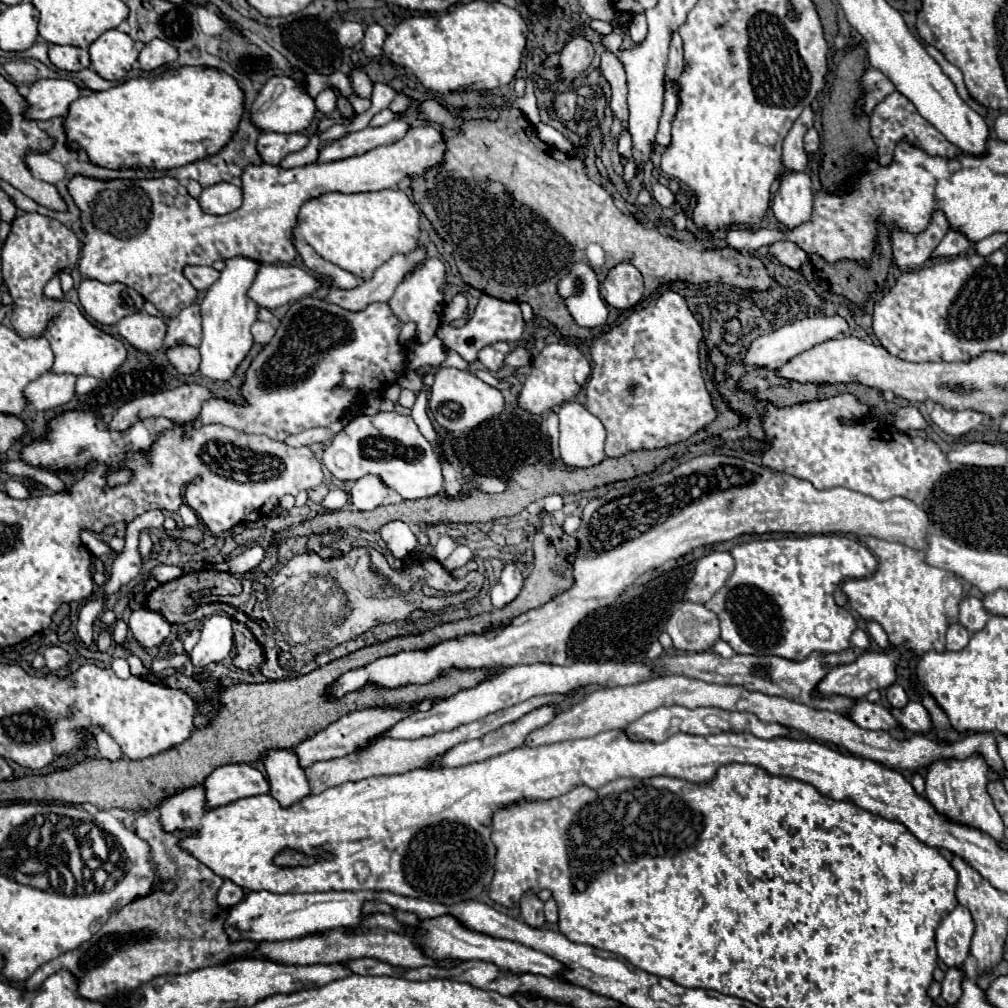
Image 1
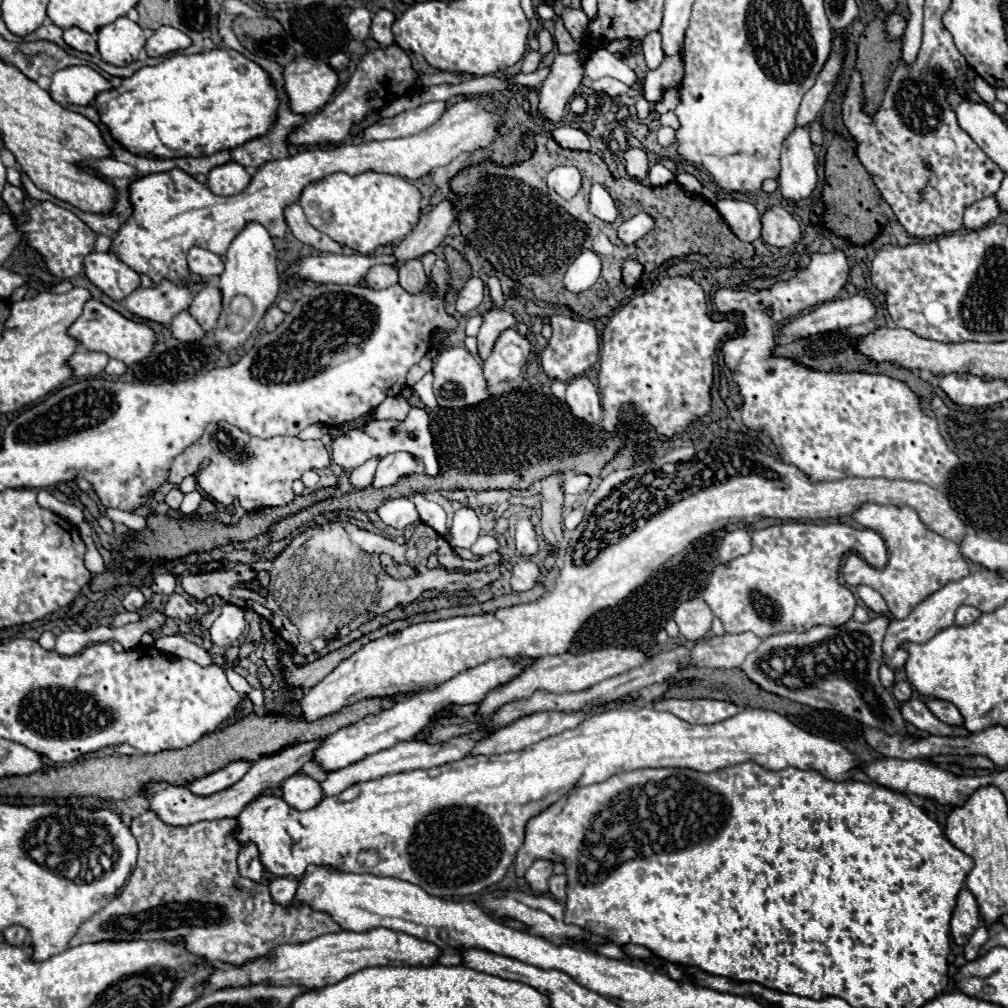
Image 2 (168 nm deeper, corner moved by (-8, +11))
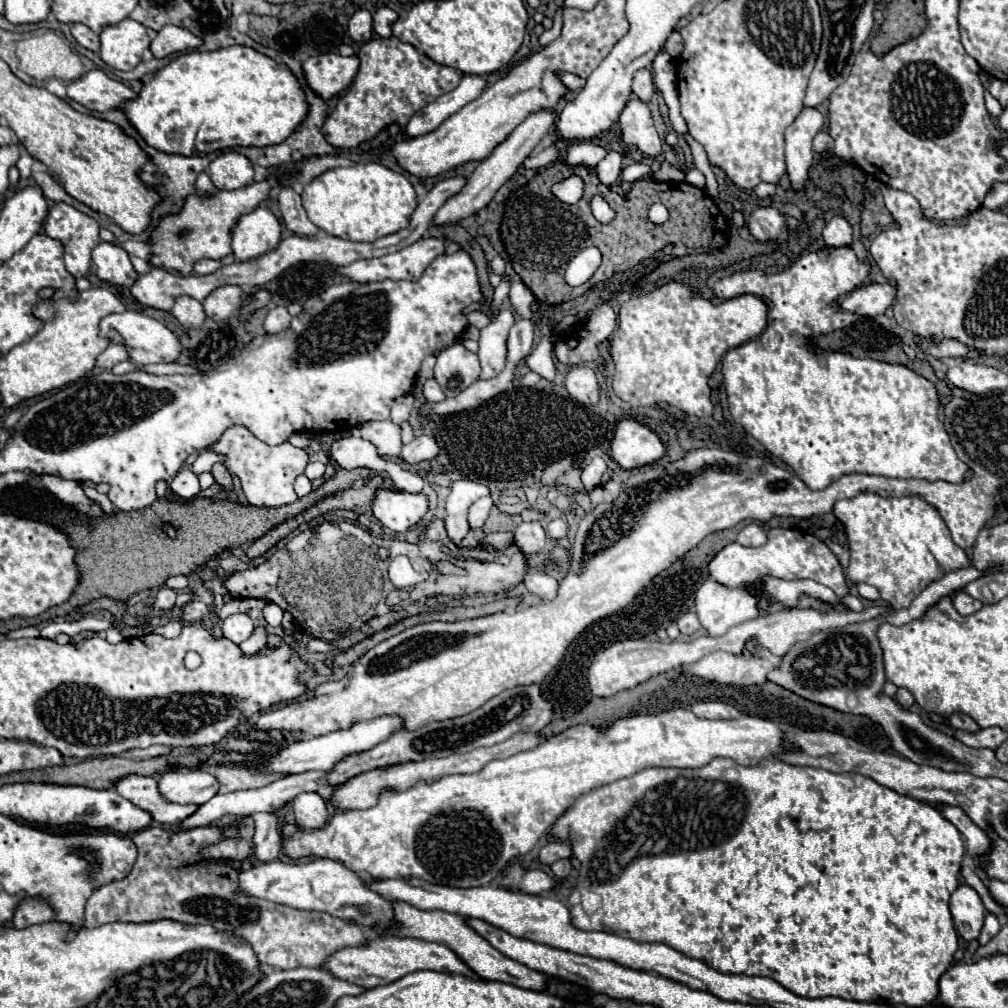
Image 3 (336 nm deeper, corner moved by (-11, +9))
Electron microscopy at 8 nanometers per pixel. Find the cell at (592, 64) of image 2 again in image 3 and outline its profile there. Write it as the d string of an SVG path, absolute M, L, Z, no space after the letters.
M639 69L633 77L633 93L643 101L649 103L653 93L655 93L655 85L653 85L653 75L649 69Z

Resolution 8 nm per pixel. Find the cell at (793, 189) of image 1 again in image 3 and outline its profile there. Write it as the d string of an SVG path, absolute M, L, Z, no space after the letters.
M805 107L799 117L785 131L785 163L791 187L803 189L809 179L809 167L813 163L811 141L823 127L823 115L819 109Z

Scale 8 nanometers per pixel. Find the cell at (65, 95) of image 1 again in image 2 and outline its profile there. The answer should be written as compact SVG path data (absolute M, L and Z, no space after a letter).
M80 65L54 73L50 95L58 103L72 103L86 107L94 103L98 93L108 89L112 89L112 85L106 77L102 77L88 65Z

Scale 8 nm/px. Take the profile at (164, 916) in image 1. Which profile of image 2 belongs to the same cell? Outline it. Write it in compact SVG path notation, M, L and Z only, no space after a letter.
M146 811L130 823L130 831L138 841L138 863L128 877L122 891L108 901L94 917L84 921L70 945L82 945L88 941L104 939L174 939L182 937L188 949L216 967L227 969L244 965L248 961L268 957L280 945L296 945L316 939L326 933L340 933L340 925L328 917L328 913L312 911L306 905L292 903L288 907L278 905L270 897L270 889L264 883L254 883L238 875L236 857L240 843L236 839L238 819L214 819L200 821L186 827L172 827L162 823L156 813Z

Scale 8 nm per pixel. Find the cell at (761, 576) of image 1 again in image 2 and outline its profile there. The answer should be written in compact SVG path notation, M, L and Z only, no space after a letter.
M784 523L754 531L750 553L732 559L726 567L716 565L704 591L704 601L724 623L728 633L754 631L758 637L770 637L782 631L804 631L812 625L842 625L844 621L852 619L856 607L854 593L838 583L838 567L846 551L860 553L872 567L884 567L888 559L886 545L878 533L870 529L854 529L844 523Z

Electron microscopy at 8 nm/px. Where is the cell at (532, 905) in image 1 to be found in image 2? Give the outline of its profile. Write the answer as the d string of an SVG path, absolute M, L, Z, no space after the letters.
M536 859L530 869L526 871L526 881L530 883L534 893L546 893L548 891L548 877L552 875L554 861L550 859Z

